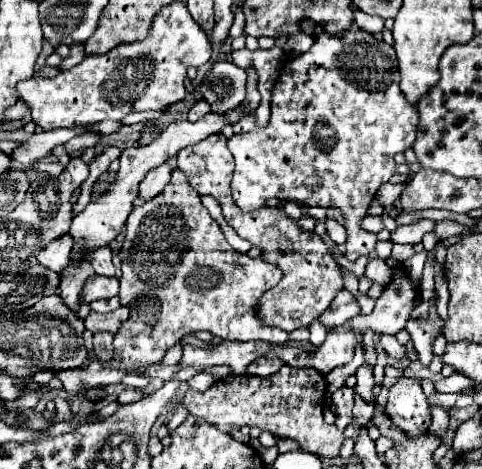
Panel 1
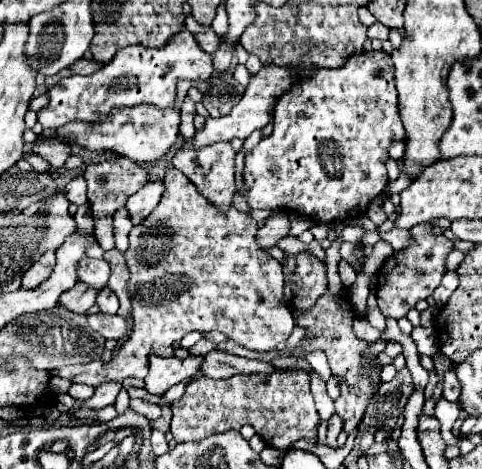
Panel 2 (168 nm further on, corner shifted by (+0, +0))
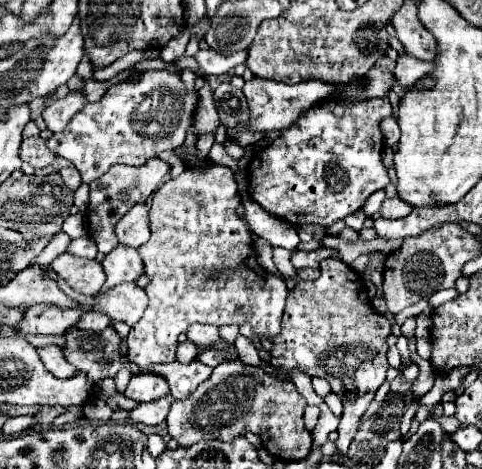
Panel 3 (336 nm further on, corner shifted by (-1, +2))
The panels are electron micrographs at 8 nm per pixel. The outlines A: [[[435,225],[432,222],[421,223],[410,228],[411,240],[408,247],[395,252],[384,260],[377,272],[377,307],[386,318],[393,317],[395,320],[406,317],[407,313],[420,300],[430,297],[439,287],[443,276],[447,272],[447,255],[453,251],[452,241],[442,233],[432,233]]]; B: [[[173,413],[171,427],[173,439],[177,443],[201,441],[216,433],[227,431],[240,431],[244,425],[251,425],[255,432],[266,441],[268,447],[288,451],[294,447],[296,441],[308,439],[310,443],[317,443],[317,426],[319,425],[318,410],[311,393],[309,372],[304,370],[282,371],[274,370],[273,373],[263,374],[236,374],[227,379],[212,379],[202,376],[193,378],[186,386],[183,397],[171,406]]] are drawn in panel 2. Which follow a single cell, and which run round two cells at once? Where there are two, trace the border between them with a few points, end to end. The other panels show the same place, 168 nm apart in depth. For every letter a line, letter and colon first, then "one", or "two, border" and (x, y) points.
A: one
B: one

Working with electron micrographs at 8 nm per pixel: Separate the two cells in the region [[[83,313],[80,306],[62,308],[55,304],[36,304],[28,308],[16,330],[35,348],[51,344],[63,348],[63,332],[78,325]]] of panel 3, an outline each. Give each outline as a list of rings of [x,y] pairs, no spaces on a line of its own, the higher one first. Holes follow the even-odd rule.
[[[36,304],[28,308],[16,330],[22,336],[30,333],[61,335],[66,329],[78,325],[83,313],[80,306],[62,308],[55,304]]]
[[[27,334],[25,336],[27,341],[33,345],[33,347],[45,347],[45,345],[58,345],[60,348],[63,348],[63,345],[65,345],[65,337],[63,337],[63,334],[61,335],[42,335],[42,334]]]

